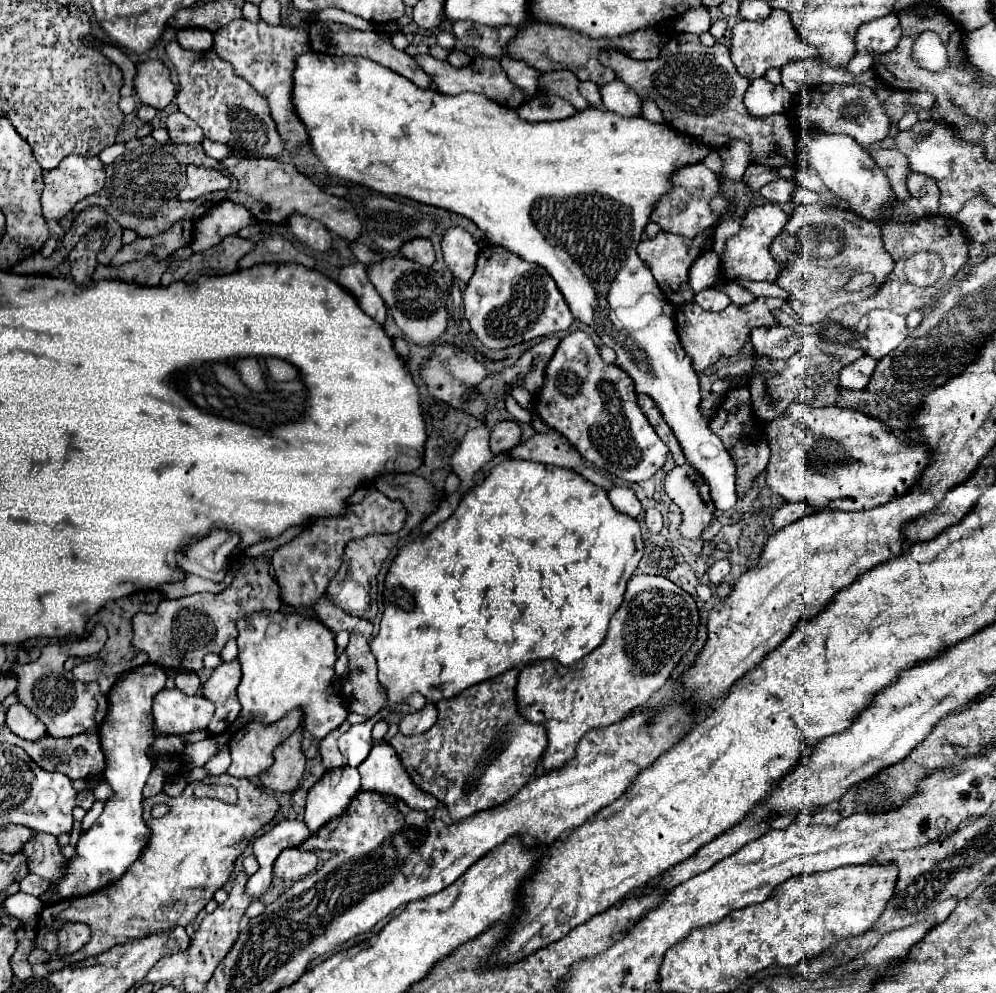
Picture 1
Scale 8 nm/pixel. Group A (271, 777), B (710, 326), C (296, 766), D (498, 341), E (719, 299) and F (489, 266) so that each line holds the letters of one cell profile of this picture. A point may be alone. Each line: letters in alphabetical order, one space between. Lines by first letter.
A C
B
D F
E

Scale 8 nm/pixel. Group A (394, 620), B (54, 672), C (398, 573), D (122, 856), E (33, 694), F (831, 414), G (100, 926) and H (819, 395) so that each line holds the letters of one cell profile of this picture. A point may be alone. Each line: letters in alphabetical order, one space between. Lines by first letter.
A C
B E
D
F
G
H

